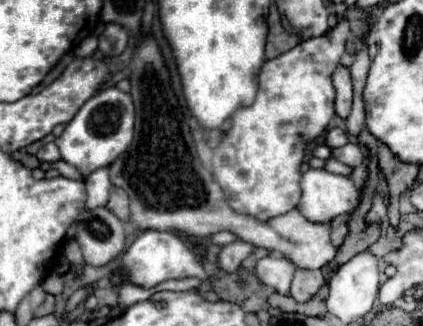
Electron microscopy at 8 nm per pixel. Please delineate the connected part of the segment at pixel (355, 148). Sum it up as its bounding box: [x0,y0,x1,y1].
[334,142,366,168]

